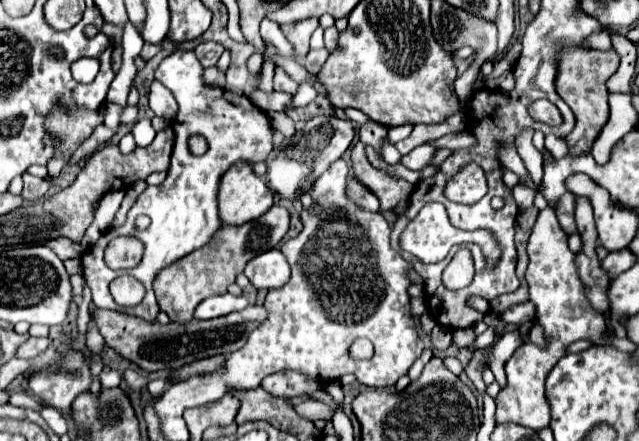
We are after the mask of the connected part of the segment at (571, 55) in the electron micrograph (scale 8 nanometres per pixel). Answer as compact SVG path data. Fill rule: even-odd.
M564 48L560 56L556 56L556 92L570 106L576 116L574 130L566 136L568 154L582 156L590 154L592 144L596 142L600 130L608 122L608 88L606 80L616 72L620 64L620 56L614 48L610 50L586 50L586 48Z

